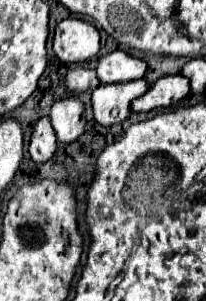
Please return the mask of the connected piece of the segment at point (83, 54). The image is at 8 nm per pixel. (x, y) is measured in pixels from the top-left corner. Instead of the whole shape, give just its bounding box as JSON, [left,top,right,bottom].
[54,18,100,64]

